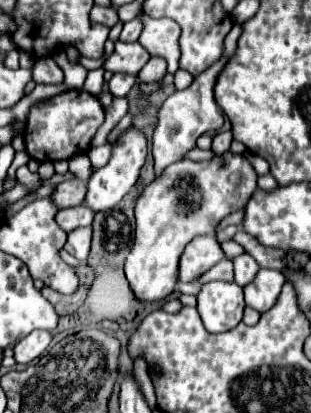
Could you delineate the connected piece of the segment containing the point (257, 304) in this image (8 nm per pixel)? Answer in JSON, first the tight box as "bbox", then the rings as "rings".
{"bbox":[244,269,286,313],"rings":[[[260,269],[256,273],[256,277],[244,287],[246,305],[254,307],[260,313],[268,311],[268,307],[272,307],[272,303],[280,295],[280,289],[282,289],[284,281],[286,279],[284,279],[284,275],[280,271]]]}

